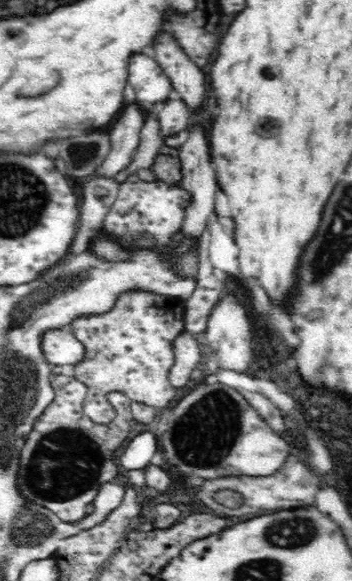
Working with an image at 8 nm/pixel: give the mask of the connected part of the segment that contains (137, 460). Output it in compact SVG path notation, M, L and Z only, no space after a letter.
M149 431L137 434L118 456L122 467L133 471L133 469L143 469L150 465L149 461L153 459L155 451L161 448L158 438Z

